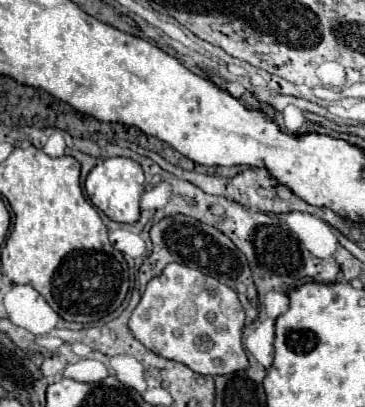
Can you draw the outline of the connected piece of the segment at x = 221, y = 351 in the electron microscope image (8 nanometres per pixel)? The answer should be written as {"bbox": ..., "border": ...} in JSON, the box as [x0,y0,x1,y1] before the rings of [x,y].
{"bbox":[129,262,249,376],"border":[[[177,262],[167,264],[167,268],[163,268],[163,272],[147,284],[147,288],[141,296],[141,302],[137,304],[137,308],[133,310],[133,314],[129,318],[131,334],[145,348],[155,352],[157,356],[185,364],[201,376],[231,374],[237,370],[245,370],[249,366],[247,354],[241,344],[243,324],[245,324],[245,314],[243,314],[241,302],[229,286],[221,284],[219,280],[215,280],[195,268],[189,268],[185,264],[177,264]]]}

